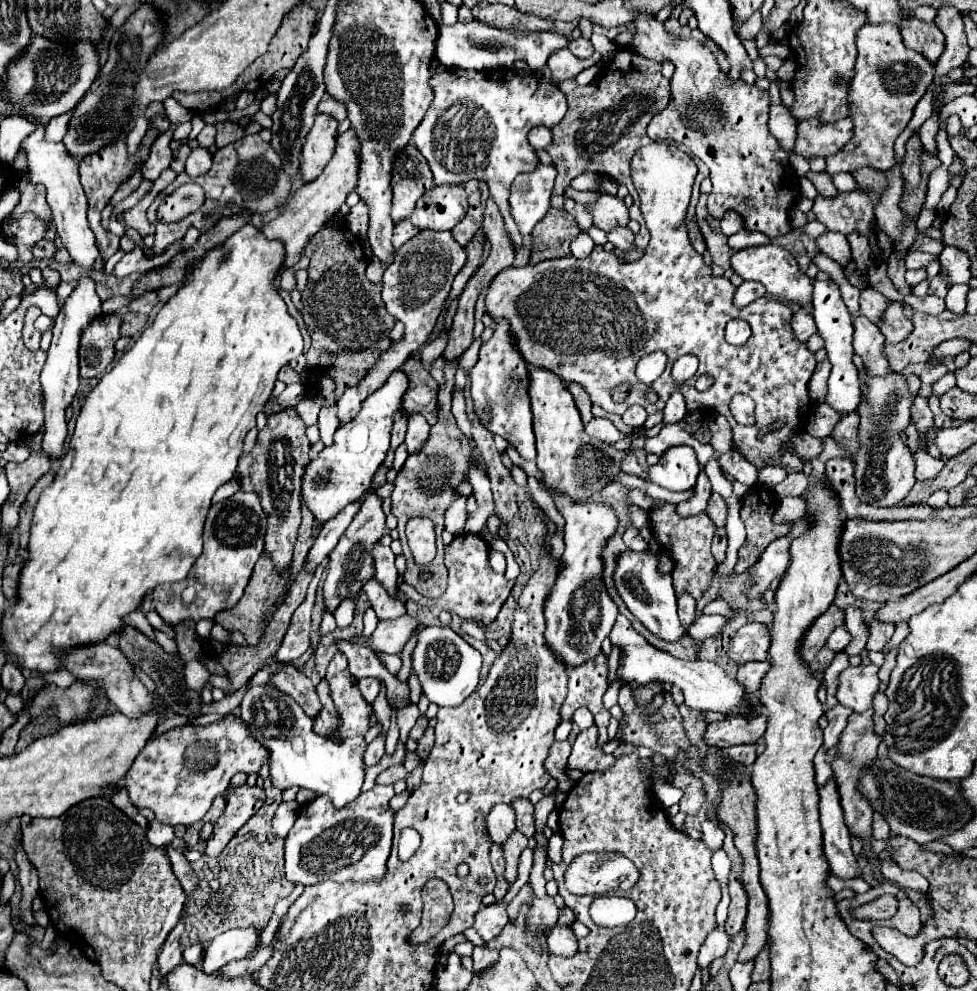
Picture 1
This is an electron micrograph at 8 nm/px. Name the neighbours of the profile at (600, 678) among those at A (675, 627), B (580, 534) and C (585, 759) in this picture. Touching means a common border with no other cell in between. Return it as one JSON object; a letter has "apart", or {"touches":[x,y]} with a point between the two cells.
{"A":"apart","B":{"touches":[585,662]},"C":{"touches":[597,737]}}

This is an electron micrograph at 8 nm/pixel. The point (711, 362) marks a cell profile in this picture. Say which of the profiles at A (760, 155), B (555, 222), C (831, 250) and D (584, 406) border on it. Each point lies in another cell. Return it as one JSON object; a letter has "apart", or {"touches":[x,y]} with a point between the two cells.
{"A":{"touches":[674,144]},"B":{"touches":[549,259]},"C":"apart","D":{"touches":[583,389]}}

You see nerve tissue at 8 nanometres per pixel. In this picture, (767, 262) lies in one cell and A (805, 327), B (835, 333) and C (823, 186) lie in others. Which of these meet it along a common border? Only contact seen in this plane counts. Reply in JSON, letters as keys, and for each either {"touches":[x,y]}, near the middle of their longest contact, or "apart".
{"A":{"touches":[804,311]},"B":{"touches":[812,297]},"C":"apart"}

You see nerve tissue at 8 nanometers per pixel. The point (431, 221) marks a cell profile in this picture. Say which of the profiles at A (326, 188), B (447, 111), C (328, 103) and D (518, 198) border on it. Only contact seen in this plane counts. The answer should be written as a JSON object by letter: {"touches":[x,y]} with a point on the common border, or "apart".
{"A":"apart","B":{"touches":[447,184]},"C":"apart","D":"apart"}

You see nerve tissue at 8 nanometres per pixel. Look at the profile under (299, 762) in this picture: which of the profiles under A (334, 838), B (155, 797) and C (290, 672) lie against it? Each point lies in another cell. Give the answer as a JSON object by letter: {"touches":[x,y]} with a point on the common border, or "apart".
{"A":{"touches":[333,804]},"B":{"touches":[256,737]},"C":{"touches":[293,699]}}

